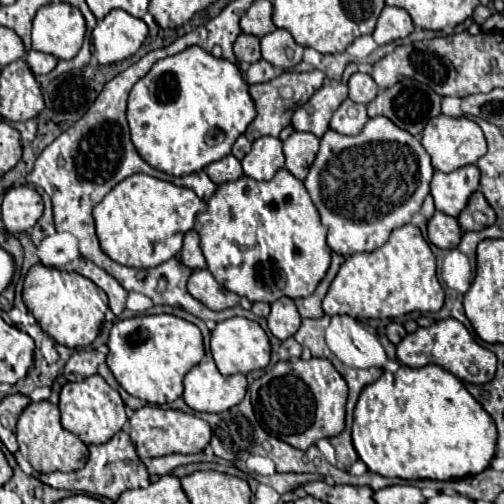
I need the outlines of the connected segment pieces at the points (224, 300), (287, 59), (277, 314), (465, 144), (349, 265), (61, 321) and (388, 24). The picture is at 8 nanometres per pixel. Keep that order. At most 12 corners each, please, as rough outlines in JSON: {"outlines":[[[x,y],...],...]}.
{"outlines":[[[193,270],[187,290],[211,310],[239,304],[209,270]],[[287,30],[261,38],[263,58],[279,70],[295,68],[303,48]],[[291,298],[271,304],[269,330],[279,340],[297,332],[301,316]],[[439,114],[421,144],[433,168],[453,172],[487,150],[483,130],[465,116]],[[417,226],[345,260],[323,310],[437,312],[443,288]],[[35,264],[23,302],[67,348],[97,338],[107,294],[89,278]],[[385,6],[373,38],[389,44],[413,32],[407,10]]]}

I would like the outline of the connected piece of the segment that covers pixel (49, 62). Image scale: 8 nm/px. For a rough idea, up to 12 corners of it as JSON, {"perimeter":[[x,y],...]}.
{"perimeter":[[29,50],[25,62],[33,74],[49,74],[57,58]]}

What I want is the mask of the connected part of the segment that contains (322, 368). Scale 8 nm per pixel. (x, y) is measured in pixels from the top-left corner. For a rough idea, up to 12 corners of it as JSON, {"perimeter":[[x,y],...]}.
{"perimeter":[[327,358],[277,362],[249,386],[259,424],[299,450],[345,428]]}

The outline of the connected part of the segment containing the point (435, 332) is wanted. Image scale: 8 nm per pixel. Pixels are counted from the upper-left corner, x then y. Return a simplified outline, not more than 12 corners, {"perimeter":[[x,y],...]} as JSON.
{"perimeter":[[455,318],[417,328],[397,344],[411,368],[439,364],[485,384],[497,358]]}

